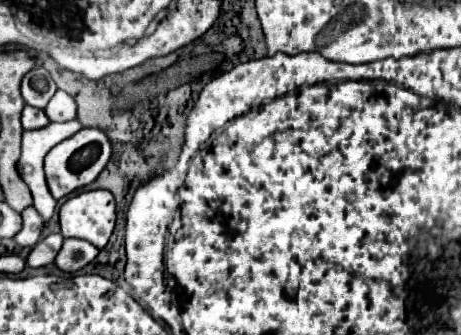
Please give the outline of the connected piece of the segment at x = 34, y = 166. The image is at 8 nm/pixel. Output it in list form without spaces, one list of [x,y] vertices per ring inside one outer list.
[[[77,120],[63,122],[63,124],[47,124],[39,130],[23,130],[21,140],[21,158],[19,158],[19,176],[25,184],[29,184],[33,206],[43,216],[43,220],[49,220],[55,212],[55,198],[51,196],[45,174],[43,174],[43,158],[61,140],[67,140],[73,136],[79,128],[83,128]]]

